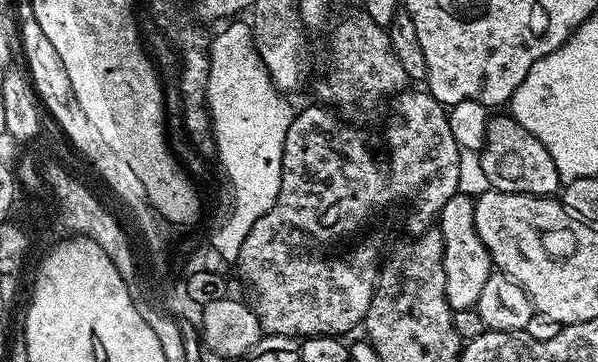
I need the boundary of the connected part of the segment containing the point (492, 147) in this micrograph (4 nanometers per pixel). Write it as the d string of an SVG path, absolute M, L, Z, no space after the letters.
M510 115L491 122L484 148L479 154L480 169L491 188L503 193L529 193L535 197L556 197L561 192L562 182L550 151L526 131Z

